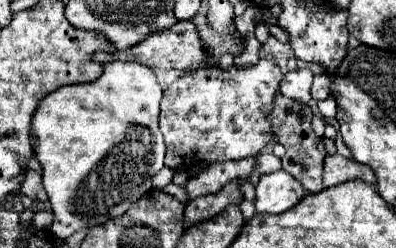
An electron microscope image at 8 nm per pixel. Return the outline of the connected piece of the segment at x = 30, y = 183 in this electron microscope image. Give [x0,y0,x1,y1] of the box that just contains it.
[21,161,47,201]

